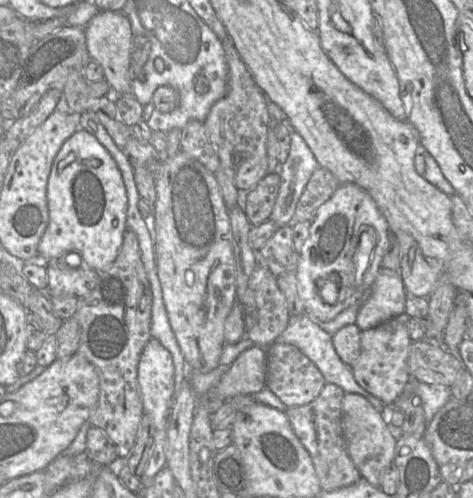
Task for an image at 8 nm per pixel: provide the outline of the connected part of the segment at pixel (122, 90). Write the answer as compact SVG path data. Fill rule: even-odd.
M100 11L85 27L86 45L91 60L96 60L104 70L104 79L117 95L130 94L130 51L132 30L128 17L123 12Z

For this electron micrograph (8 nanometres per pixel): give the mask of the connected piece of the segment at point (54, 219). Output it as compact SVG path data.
M78 127L62 145L56 155L47 183L49 221L38 245L37 262L49 262L74 251L81 255L87 268L95 271L107 269L116 259L127 229L127 192L122 174L107 149L90 133Z

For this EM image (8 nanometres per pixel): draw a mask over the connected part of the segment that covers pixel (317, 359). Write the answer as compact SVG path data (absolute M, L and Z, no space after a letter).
M307 314L291 315L286 329L280 334L275 342L287 343L297 347L305 354L323 374L326 383L333 383L340 386L345 393L360 394L365 397L377 410L383 413L386 405L377 397L373 396L362 388L354 378L352 367L345 364L337 354L332 336L320 327L320 324Z

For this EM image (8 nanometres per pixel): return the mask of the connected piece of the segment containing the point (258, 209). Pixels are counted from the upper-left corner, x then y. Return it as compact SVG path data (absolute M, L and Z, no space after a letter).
M267 173L246 193L245 214L251 226L258 226L270 218L279 185L279 173Z

